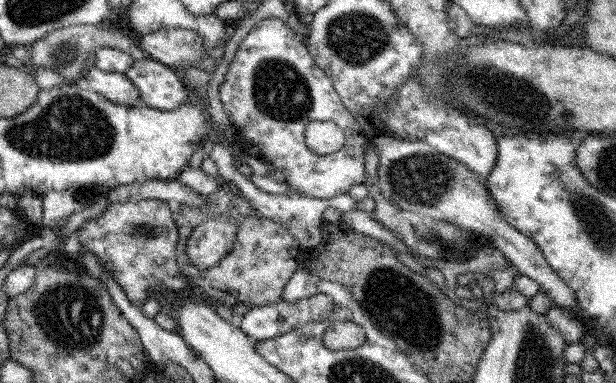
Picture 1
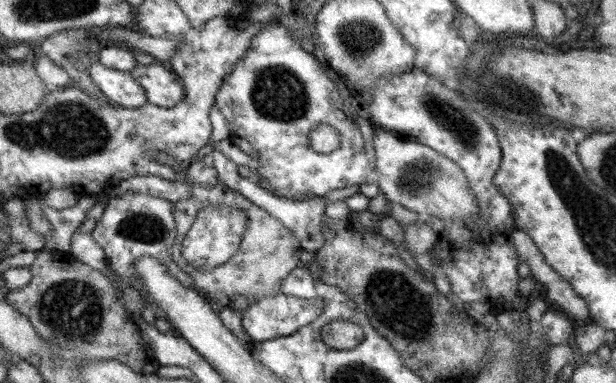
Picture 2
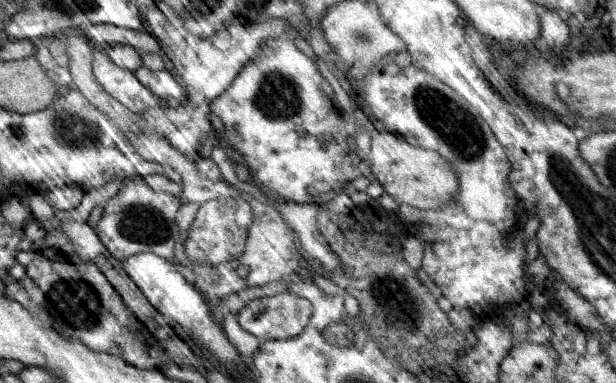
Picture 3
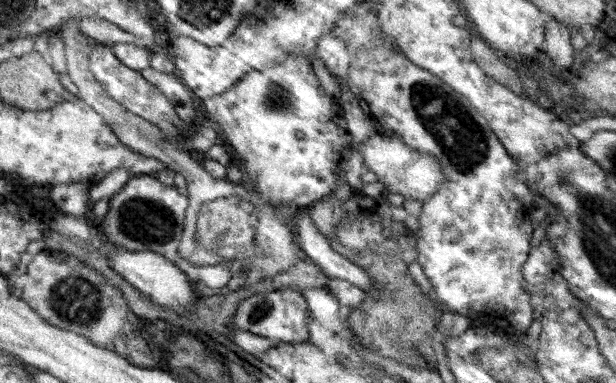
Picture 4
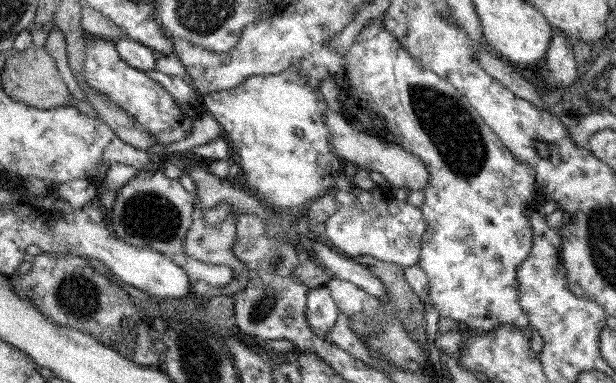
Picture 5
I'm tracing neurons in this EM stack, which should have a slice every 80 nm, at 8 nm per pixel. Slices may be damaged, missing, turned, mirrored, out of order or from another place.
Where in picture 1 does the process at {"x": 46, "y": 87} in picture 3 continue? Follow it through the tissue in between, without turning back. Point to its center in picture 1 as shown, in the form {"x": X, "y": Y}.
{"x": 2, "y": 92}

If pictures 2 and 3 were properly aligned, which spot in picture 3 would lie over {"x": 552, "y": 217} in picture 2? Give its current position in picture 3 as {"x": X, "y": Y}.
{"x": 552, "y": 217}

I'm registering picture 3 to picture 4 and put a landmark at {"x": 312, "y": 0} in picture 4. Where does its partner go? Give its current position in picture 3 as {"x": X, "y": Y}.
{"x": 312, "y": 0}

